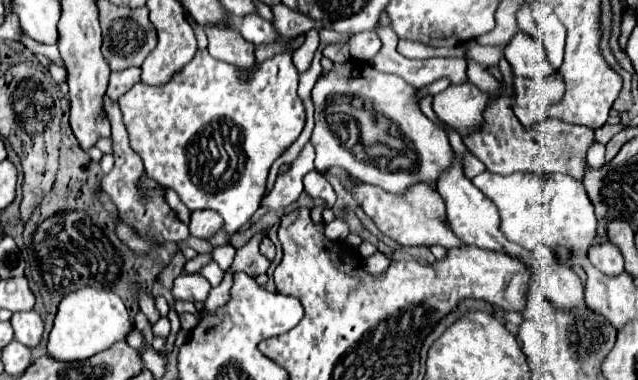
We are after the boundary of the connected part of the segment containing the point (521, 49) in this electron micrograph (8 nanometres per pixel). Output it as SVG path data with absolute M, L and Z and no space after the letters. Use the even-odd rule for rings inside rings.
M515 34L511 38L509 46L505 48L505 58L511 64L515 76L521 76L521 78L541 80L555 74L555 68L549 64L543 46L531 40L527 34L523 34L523 38ZM519 60L521 60L521 74L519 74Z

